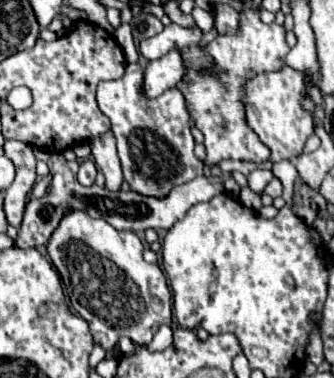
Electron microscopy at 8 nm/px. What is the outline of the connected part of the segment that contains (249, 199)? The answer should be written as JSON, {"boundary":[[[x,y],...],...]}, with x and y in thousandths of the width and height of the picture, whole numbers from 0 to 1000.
{"boundary":[[[725,497],[725,508],[719,508],[719,529],[725,529],[731,545],[743,545],[743,550],[760,556],[760,561],[772,561],[772,556],[784,550],[778,519],[772,519],[766,508],[754,508],[749,497]]]}

